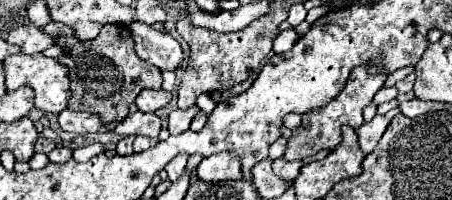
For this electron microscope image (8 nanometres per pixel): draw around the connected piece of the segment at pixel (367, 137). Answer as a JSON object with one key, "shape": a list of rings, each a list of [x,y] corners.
{"shape":[[[394,108],[394,110],[390,110],[390,112],[384,114],[384,116],[378,116],[378,114],[376,114],[370,122],[364,122],[364,124],[356,130],[360,148],[362,148],[364,154],[370,154],[370,152],[376,148],[376,144],[378,144],[380,138],[382,138],[382,134],[386,132],[386,126],[390,124],[390,120],[392,120],[398,112],[400,112],[400,110]]]}

